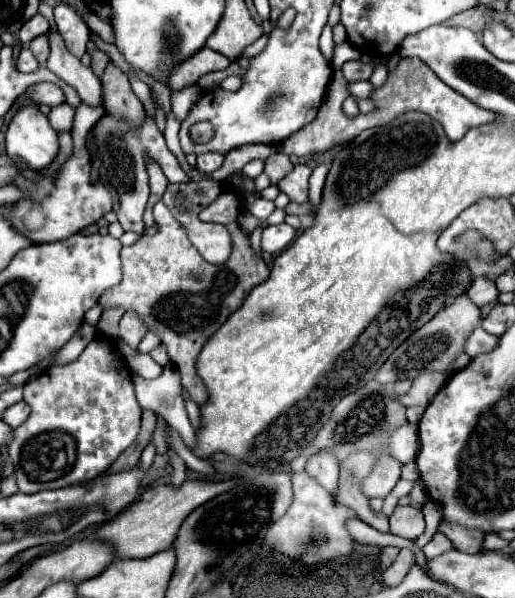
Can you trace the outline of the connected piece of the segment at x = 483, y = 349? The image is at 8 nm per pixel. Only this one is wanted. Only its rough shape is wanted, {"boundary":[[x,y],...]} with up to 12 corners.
{"boundary":[[475,328],[465,344],[471,358],[495,350],[499,338]]}

